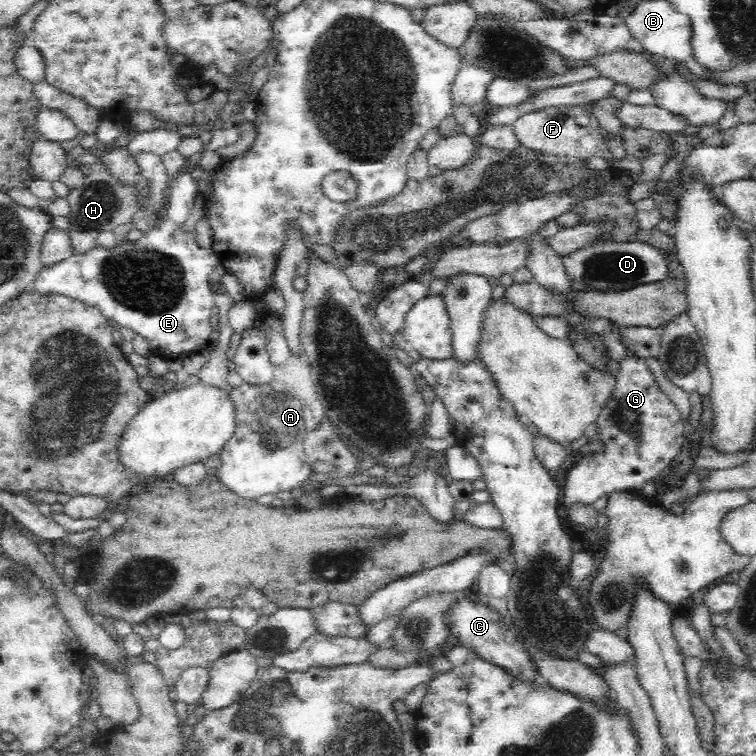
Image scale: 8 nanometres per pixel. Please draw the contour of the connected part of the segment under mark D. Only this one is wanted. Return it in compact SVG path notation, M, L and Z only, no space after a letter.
M608 237L598 239L586 245L584 248L574 250L561 257L568 281L578 282L588 290L618 293L642 284L651 284L664 280L667 276L668 265L666 257L646 241L632 239L629 241L617 241Z

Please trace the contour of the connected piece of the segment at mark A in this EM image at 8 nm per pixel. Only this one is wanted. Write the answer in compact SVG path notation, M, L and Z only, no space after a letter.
M292 352L282 364L272 363L271 379L267 383L250 384L242 379L240 386L228 389L234 403L236 433L222 447L222 468L217 474L224 485L228 485L238 496L253 500L264 494L275 495L285 490L293 492L309 481L312 470L305 458L304 438L314 429L320 428L321 417L318 414L324 412L324 407L316 404L317 394L313 384L314 380L304 357Z

